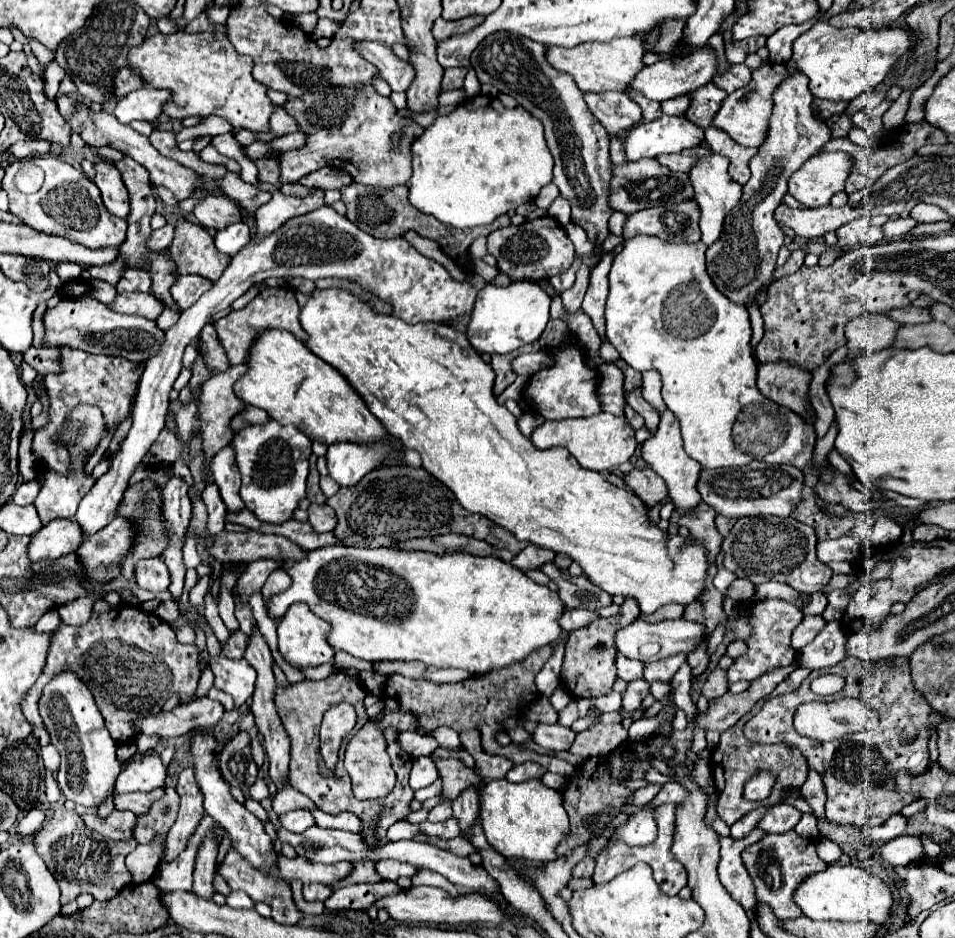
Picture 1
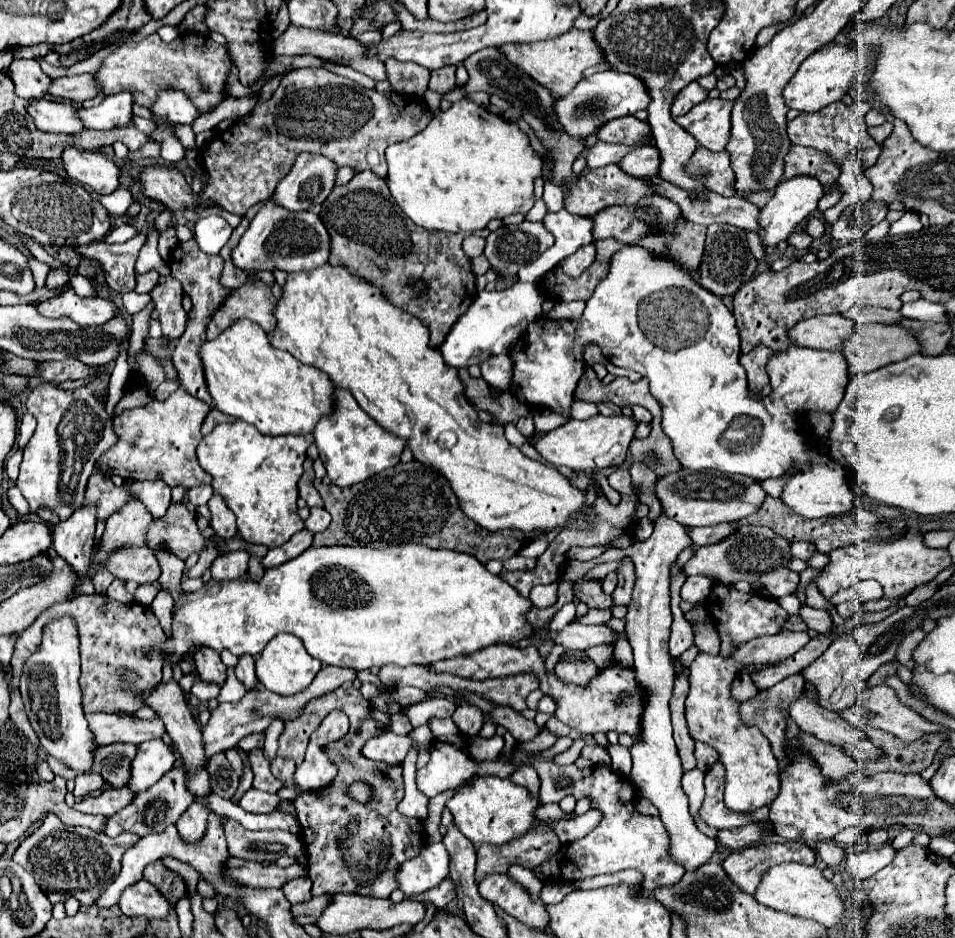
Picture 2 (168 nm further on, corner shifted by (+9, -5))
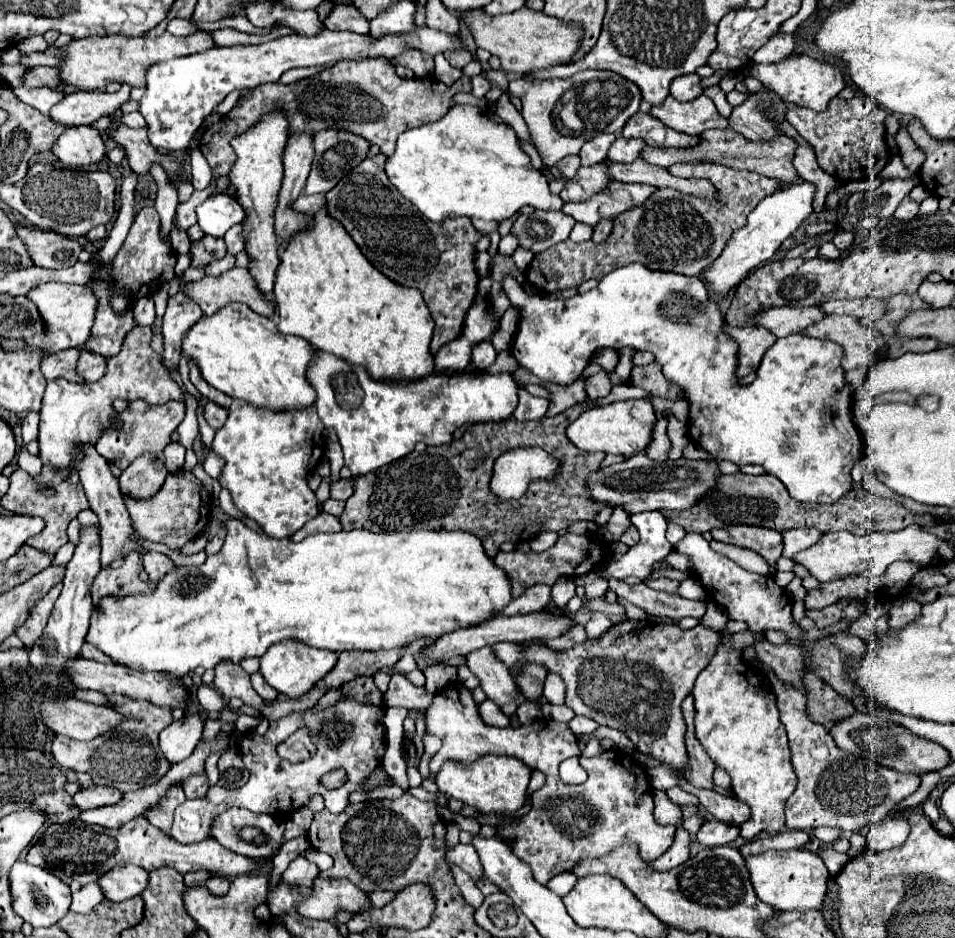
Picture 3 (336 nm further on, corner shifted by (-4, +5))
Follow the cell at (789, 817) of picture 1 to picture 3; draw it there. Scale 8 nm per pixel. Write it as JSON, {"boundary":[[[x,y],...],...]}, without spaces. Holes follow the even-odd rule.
{"boundary":[[[711,820],[711,822],[703,824],[701,830],[697,832],[697,840],[705,846],[731,844],[737,838],[739,838],[739,828],[725,824],[725,822],[719,822],[719,820]]]}

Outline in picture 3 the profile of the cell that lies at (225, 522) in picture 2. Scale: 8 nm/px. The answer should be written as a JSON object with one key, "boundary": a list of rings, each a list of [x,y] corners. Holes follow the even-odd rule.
{"boundary":[[[231,518],[225,522],[225,530],[227,530],[227,538],[225,544],[221,548],[219,554],[209,556],[205,560],[205,564],[201,564],[199,568],[185,568],[179,566],[177,570],[169,572],[159,584],[157,590],[151,596],[127,596],[127,598],[103,598],[101,600],[101,610],[103,614],[97,616],[97,612],[93,612],[91,618],[91,628],[87,634],[87,642],[95,644],[97,648],[101,648],[107,656],[111,656],[111,660],[121,662],[129,668],[141,670],[141,672],[169,672],[173,676],[185,676],[187,672],[195,670],[195,668],[215,668],[217,662],[221,660],[231,660],[231,662],[241,662],[247,656],[263,656],[267,652],[269,646],[285,640],[285,638],[295,638],[301,640],[313,648],[327,648],[331,652],[347,652],[347,650],[359,650],[359,652],[367,652],[367,650],[389,650],[389,648],[403,648],[411,642],[415,642],[417,638],[433,638],[439,640],[445,634],[457,632],[457,630],[465,630],[471,626],[479,626],[487,620],[491,620],[493,616],[497,616],[511,600],[511,588],[509,588],[509,578],[501,572],[501,568],[495,568],[493,560],[489,556],[485,556],[483,544],[481,540],[477,540],[477,536],[467,534],[467,532],[449,532],[449,530],[441,530],[441,532],[427,532],[427,530],[415,530],[415,532],[369,532],[369,530],[351,530],[351,532],[337,532],[337,534],[313,534],[309,538],[305,538],[299,544],[293,544],[291,540],[283,538],[283,540],[275,540],[269,538],[261,532],[255,532],[251,528],[247,528],[241,520]]]}

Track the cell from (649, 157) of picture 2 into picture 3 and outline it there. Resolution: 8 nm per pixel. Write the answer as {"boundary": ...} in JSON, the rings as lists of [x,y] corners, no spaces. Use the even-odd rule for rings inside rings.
{"boundary":[[[623,136],[617,138],[613,142],[613,146],[609,148],[609,160],[611,162],[633,162],[641,156],[641,150],[645,148],[645,140],[641,138],[631,138],[631,140],[625,140]]]}

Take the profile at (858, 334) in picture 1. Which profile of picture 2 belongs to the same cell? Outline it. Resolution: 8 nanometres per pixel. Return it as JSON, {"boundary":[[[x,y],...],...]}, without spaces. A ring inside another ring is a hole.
{"boundary":[[[812,316],[800,320],[788,330],[788,338],[796,346],[820,348],[820,350],[838,350],[840,342],[852,334],[854,322],[848,322],[844,316]]]}

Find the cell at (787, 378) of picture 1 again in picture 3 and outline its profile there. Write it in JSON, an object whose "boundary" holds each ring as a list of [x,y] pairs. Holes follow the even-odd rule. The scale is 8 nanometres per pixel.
{"boundary":[[[725,326],[725,332],[739,344],[739,368],[737,368],[739,378],[757,372],[765,352],[777,342],[773,332],[761,326],[755,326],[755,328]]]}

